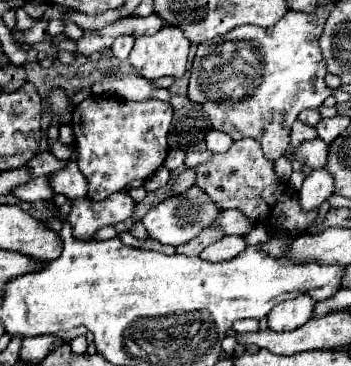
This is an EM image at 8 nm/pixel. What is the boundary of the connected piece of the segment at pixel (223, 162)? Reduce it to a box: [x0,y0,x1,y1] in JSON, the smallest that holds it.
[193,138,317,238]

